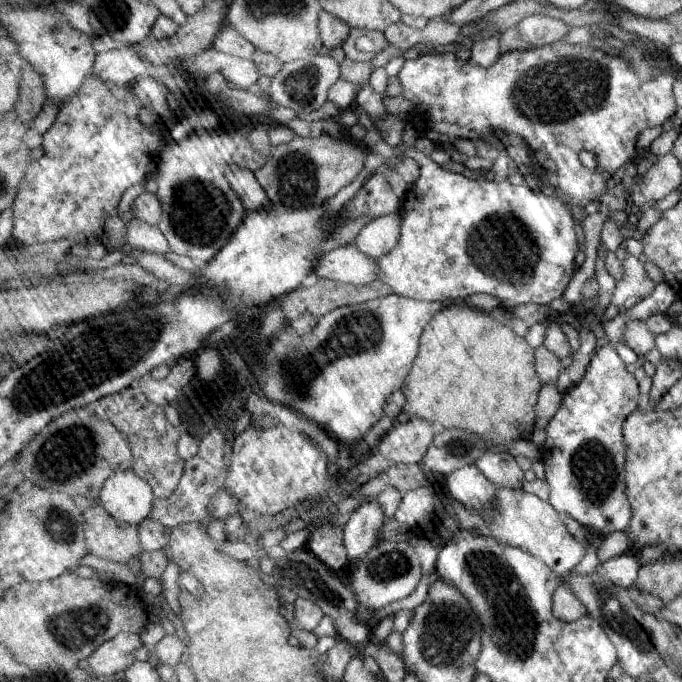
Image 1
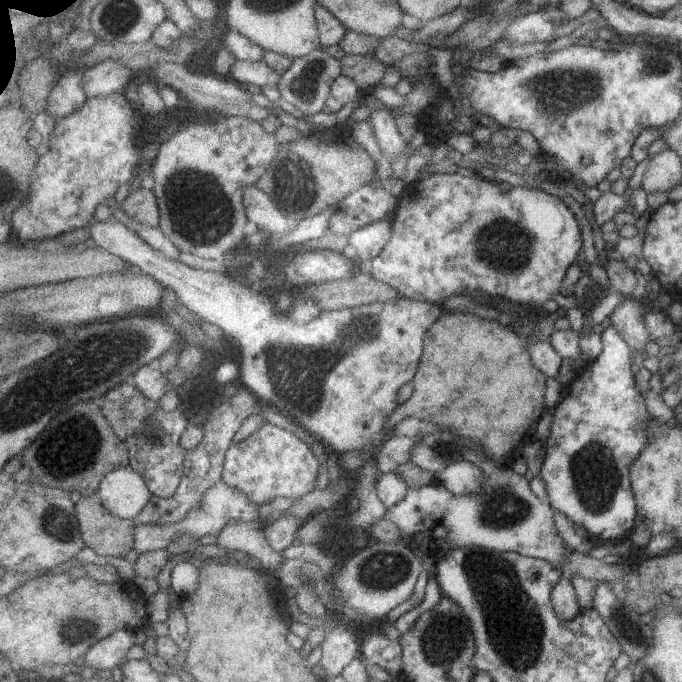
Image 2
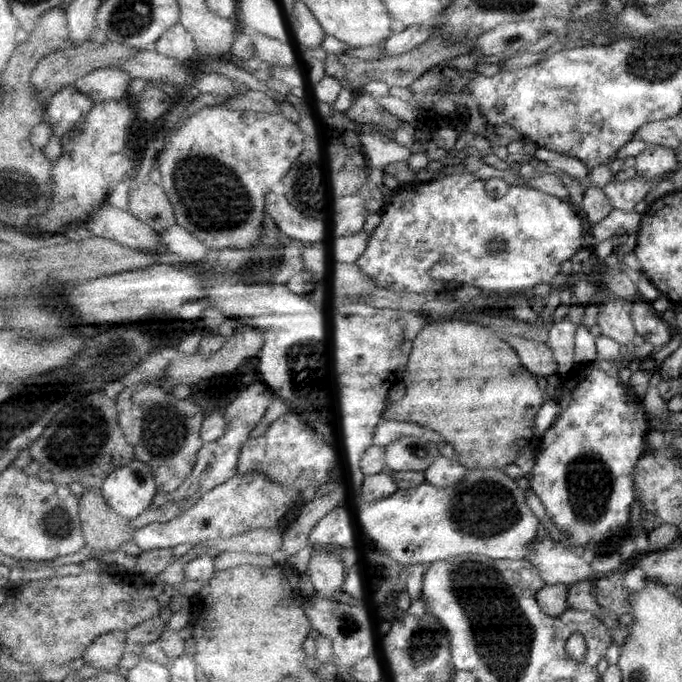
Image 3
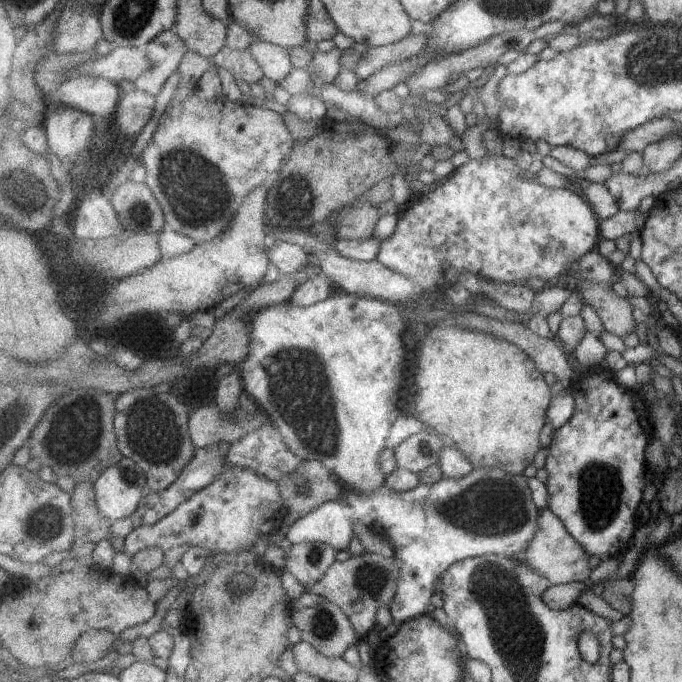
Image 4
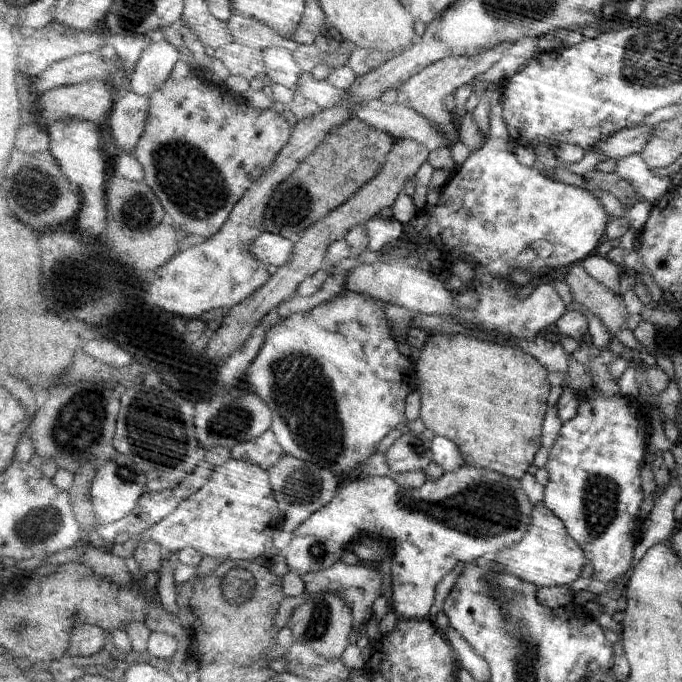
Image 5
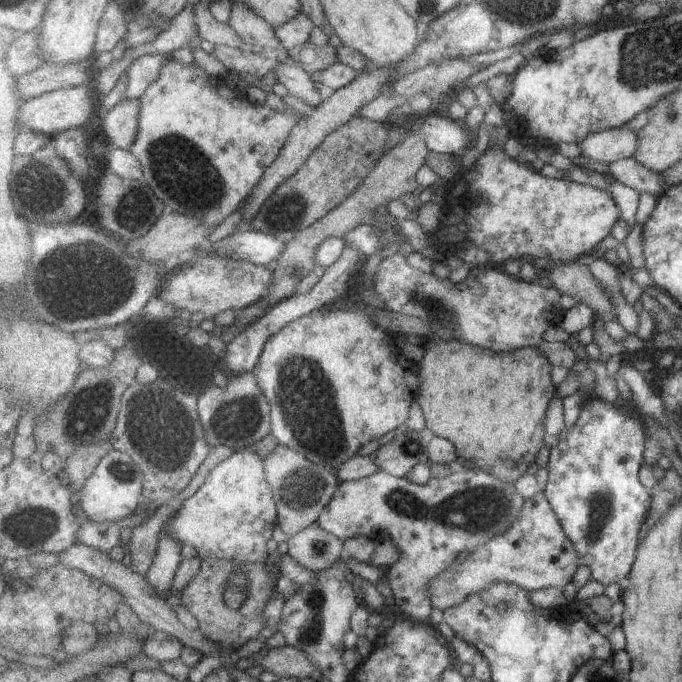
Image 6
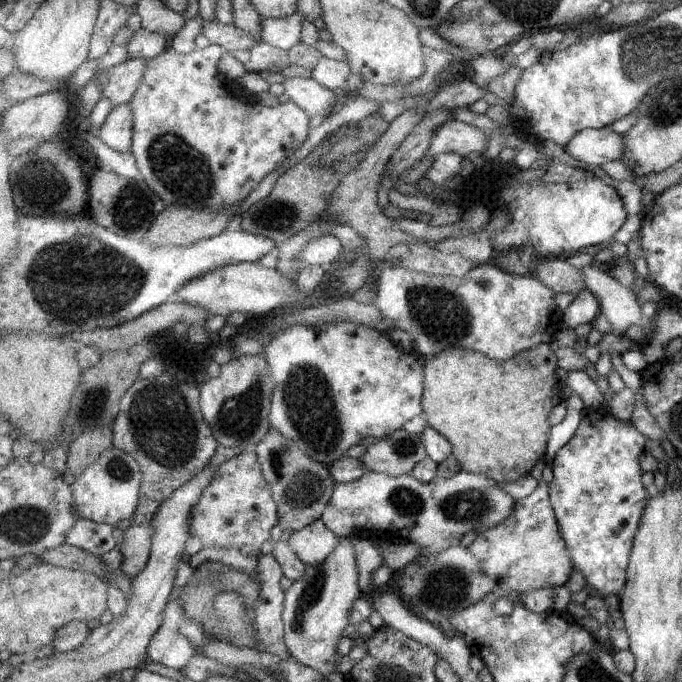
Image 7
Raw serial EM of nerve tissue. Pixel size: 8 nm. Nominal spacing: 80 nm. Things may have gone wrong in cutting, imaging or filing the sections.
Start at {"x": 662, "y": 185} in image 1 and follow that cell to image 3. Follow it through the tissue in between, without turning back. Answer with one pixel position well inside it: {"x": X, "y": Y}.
{"x": 656, "y": 164}

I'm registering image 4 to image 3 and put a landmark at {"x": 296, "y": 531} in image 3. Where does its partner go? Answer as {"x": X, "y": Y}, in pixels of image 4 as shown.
{"x": 278, "y": 534}

